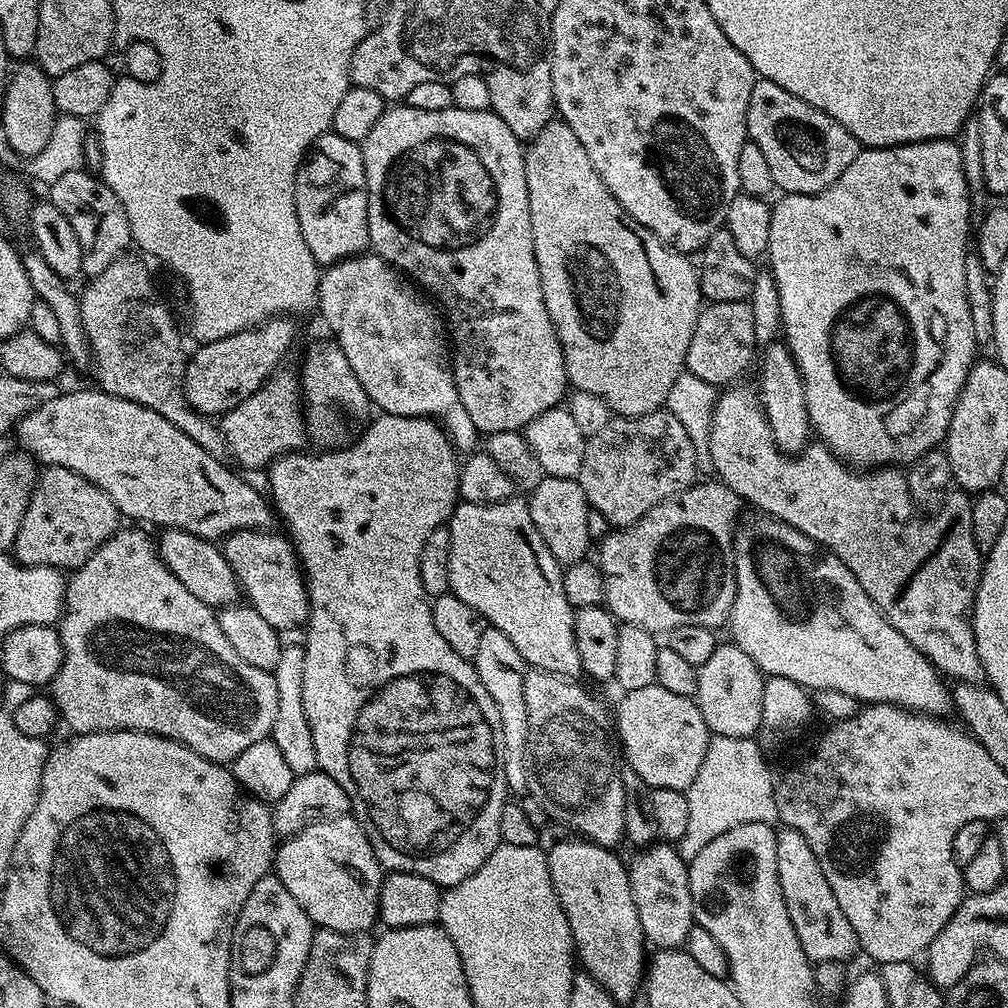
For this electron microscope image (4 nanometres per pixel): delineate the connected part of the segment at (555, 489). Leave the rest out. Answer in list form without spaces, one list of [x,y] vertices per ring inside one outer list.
[[[545,475],[537,488],[527,497],[530,518],[542,534],[550,554],[561,566],[577,564],[589,555],[588,547],[593,543],[590,538],[590,530],[586,530],[586,518],[590,511],[586,494],[582,494],[582,486],[579,479],[556,478]]]

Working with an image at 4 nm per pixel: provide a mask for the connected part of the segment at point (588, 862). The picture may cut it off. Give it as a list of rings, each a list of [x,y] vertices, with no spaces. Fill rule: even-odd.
[[[572,838],[576,840],[560,840],[551,849],[547,849],[548,869],[550,870],[550,882],[554,886],[554,894],[558,894],[558,902],[562,906],[562,910],[568,919],[570,926],[570,934],[572,935],[573,945],[578,949],[578,960],[584,963],[583,971],[589,976],[593,976],[599,984],[611,994],[613,1000],[623,1002],[628,1000],[636,992],[636,987],[640,984],[640,975],[646,972],[646,956],[644,960],[644,948],[646,949],[646,941],[644,939],[644,931],[642,930],[642,922],[638,922],[638,910],[634,906],[634,894],[630,894],[630,882],[628,881],[628,869],[625,861],[620,861],[613,849],[603,848],[601,844],[593,844],[584,838]]]

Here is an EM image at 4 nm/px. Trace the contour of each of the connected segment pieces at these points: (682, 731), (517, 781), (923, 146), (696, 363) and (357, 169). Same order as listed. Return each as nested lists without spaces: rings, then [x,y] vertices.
[[[657,683],[642,686],[642,690],[624,692],[621,697],[620,705],[614,711],[614,727],[627,767],[633,768],[649,789],[687,792],[694,778],[698,778],[710,739],[702,710],[695,699],[674,694]]]
[[[488,626],[485,627],[478,654],[475,661],[476,673],[486,686],[486,694],[494,698],[494,706],[498,706],[498,718],[502,718],[502,742],[504,743],[504,765],[506,766],[506,782],[509,793],[513,797],[521,798],[529,794],[528,791],[528,731],[530,722],[526,718],[526,686],[524,674],[526,665],[522,654],[502,634],[502,630]]]
[[[951,139],[923,140],[917,144],[899,144],[896,148],[864,148],[854,162],[842,170],[840,177],[822,191],[809,196],[784,194],[779,197],[780,201],[772,204],[766,258],[772,262],[770,271],[778,286],[782,306],[782,336],[792,352],[800,377],[804,379],[808,418],[812,421],[815,435],[820,435],[817,437],[841,461],[853,465],[911,466],[926,453],[939,449],[945,443],[952,411],[964,383],[968,381],[968,371],[977,359],[978,345],[966,292],[966,260],[970,255],[968,214],[973,203],[968,195],[959,150],[959,143]]]
[[[748,300],[738,302],[708,302],[701,307],[694,334],[690,338],[690,350],[684,363],[687,371],[693,372],[704,382],[717,386],[731,385],[758,356],[754,334],[754,310]]]
[[[331,130],[323,132],[300,164],[294,198],[302,238],[306,238],[306,246],[310,246],[317,264],[336,264],[369,247],[368,187],[364,153],[357,141],[342,138]]]

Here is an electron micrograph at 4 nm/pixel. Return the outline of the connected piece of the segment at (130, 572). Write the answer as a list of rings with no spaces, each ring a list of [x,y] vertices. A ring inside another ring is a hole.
[[[121,527],[85,564],[67,577],[62,615],[58,620],[64,660],[56,672],[56,677],[52,679],[50,699],[56,705],[59,719],[63,723],[65,720],[73,728],[71,730],[73,733],[149,732],[162,738],[178,740],[190,750],[194,750],[194,754],[212,760],[216,764],[231,765],[232,761],[238,758],[238,754],[242,754],[242,750],[254,746],[254,742],[262,742],[271,737],[274,718],[278,718],[278,686],[275,675],[258,666],[250,666],[250,662],[244,661],[236,653],[234,646],[230,646],[229,640],[226,639],[226,634],[222,634],[219,615],[209,604],[194,598],[194,594],[190,594],[190,590],[182,586],[182,582],[178,582],[178,578],[160,556],[153,537],[151,540],[146,533],[139,532],[139,530],[144,531],[139,527],[128,527],[132,528]]]

